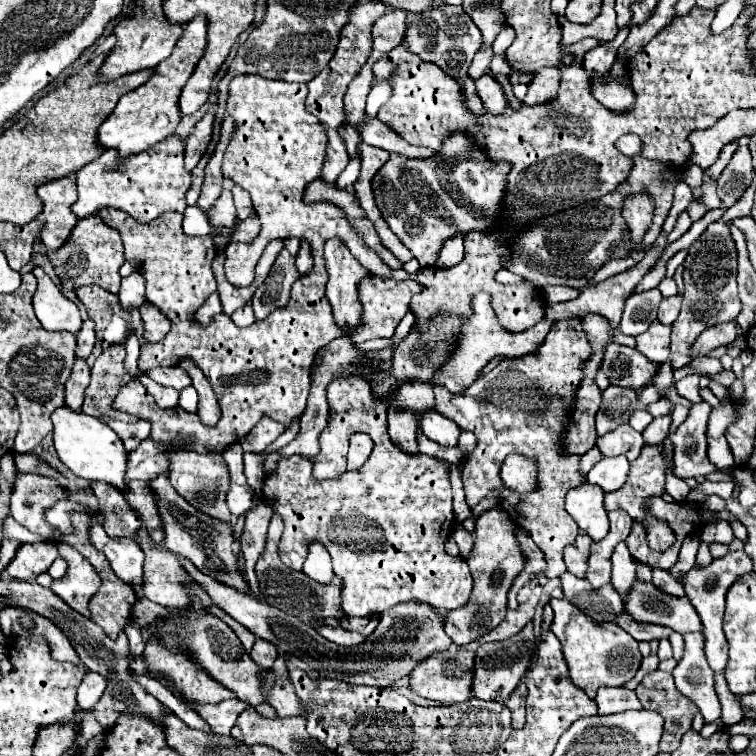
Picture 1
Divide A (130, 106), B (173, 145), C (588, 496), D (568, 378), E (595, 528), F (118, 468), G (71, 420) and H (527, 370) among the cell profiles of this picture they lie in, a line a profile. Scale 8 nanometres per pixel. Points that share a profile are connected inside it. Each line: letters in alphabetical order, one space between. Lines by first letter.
A
B
C E
D H
F G

